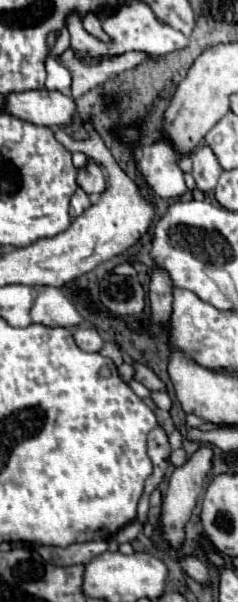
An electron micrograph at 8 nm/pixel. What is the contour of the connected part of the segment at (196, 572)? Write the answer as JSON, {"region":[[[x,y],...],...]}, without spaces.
{"region":[[[185,557],[185,559],[181,561],[181,567],[183,567],[183,571],[185,571],[189,577],[193,577],[195,581],[199,581],[201,585],[207,585],[207,583],[209,583],[207,567],[205,567],[205,563],[201,563],[199,559],[195,559],[195,557]]]}

